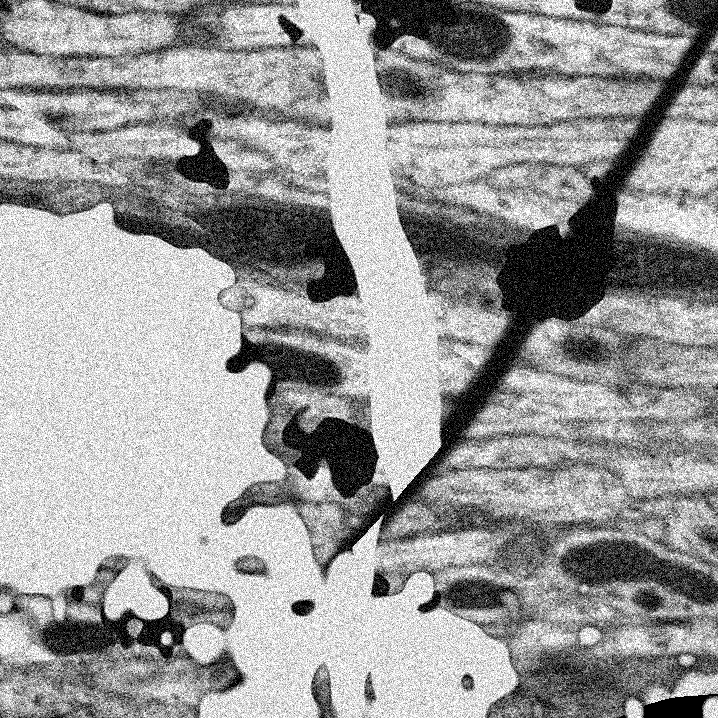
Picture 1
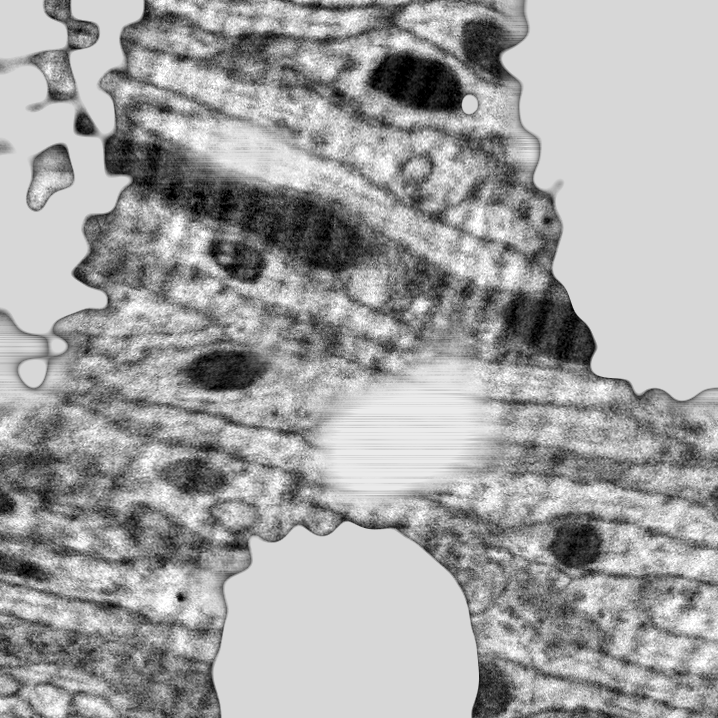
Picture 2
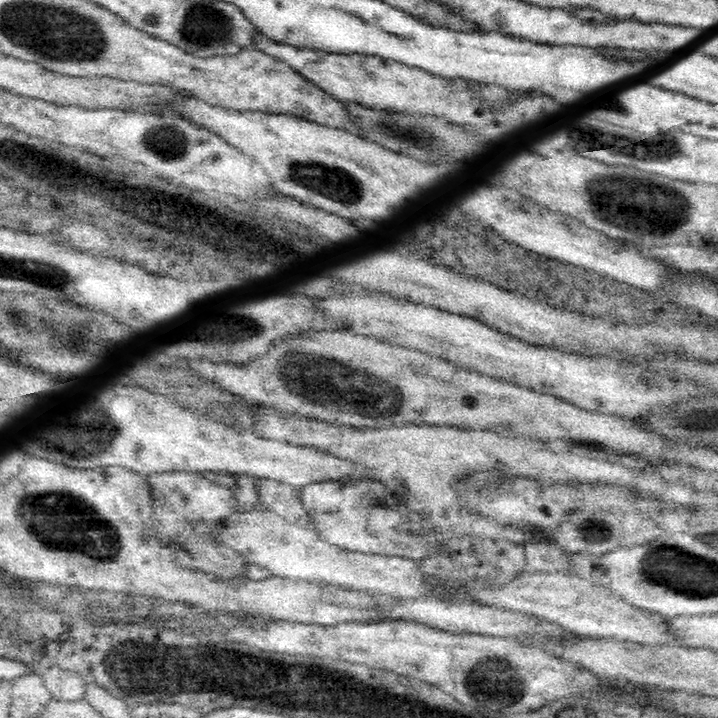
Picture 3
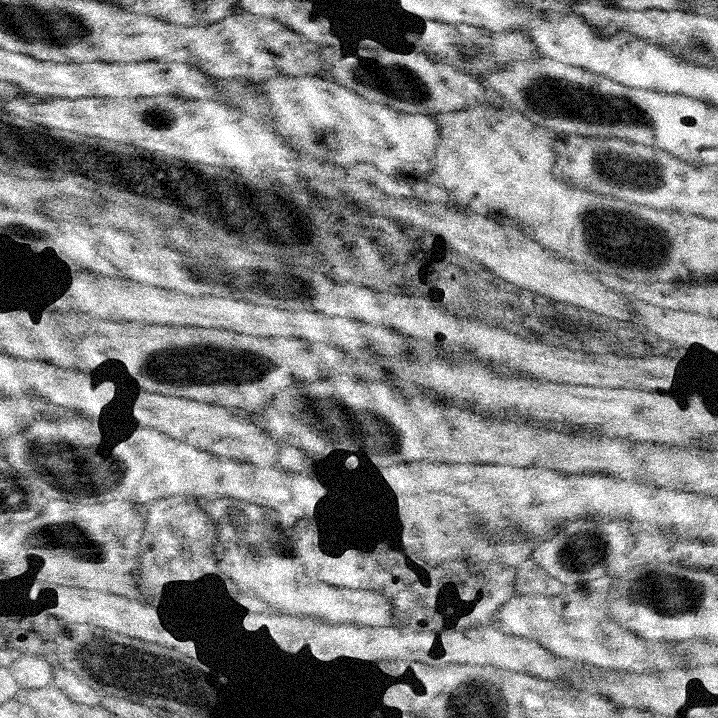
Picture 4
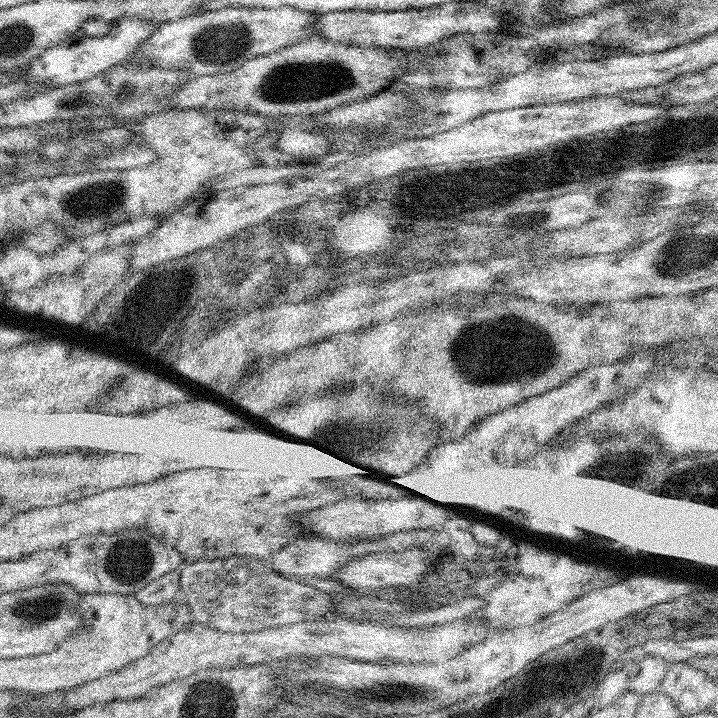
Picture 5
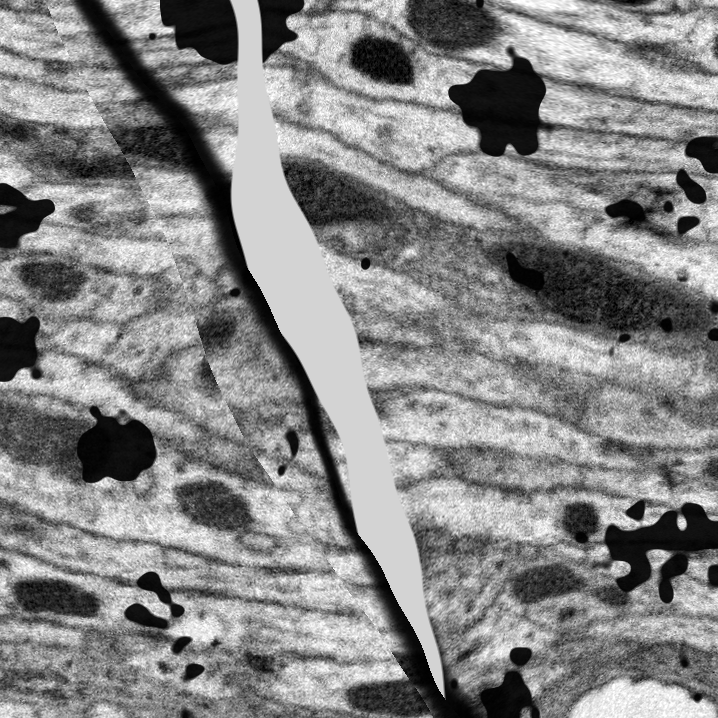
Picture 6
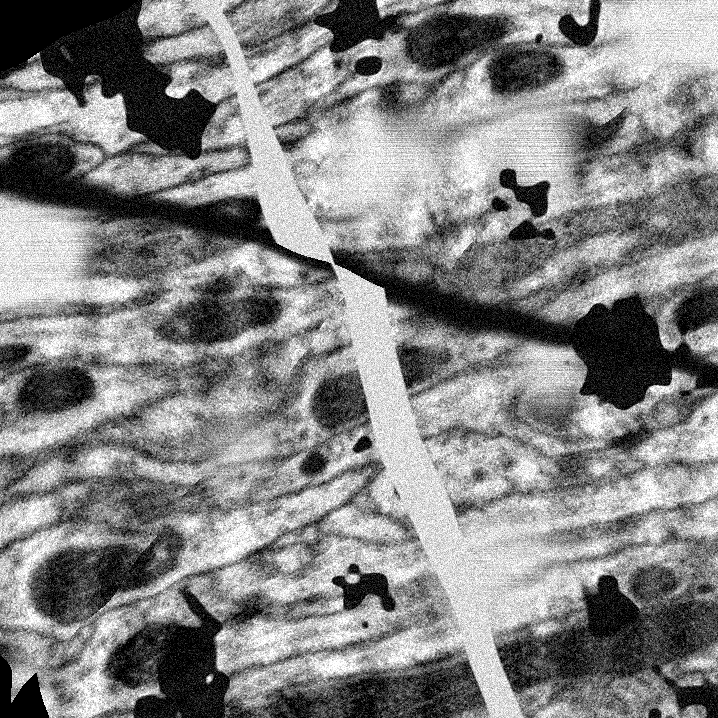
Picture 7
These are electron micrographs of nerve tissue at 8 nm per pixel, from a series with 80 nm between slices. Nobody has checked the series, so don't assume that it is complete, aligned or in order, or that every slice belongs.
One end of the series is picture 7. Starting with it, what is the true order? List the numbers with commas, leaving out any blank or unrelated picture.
7, 3, 4, 5, 2, 6, 1

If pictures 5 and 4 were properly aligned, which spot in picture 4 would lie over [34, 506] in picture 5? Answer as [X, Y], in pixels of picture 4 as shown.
[700, 490]

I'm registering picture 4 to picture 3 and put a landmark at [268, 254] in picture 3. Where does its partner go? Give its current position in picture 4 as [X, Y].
[261, 221]

